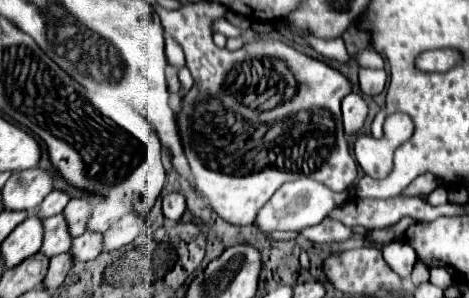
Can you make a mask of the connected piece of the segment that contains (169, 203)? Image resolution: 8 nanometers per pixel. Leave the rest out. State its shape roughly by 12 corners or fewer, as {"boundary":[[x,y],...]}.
{"boundary":[[171,192],[163,198],[165,218],[179,222],[187,210],[185,196]]}

